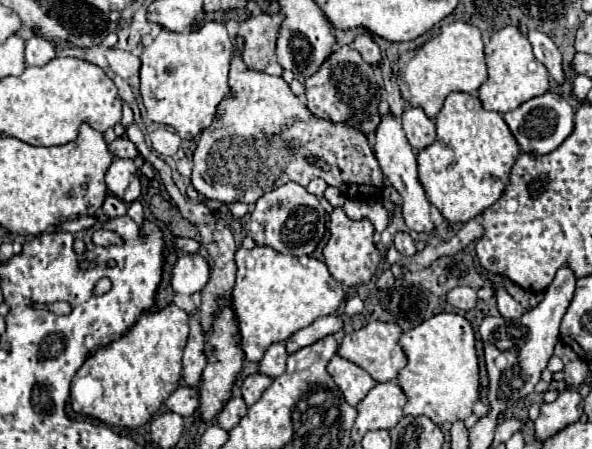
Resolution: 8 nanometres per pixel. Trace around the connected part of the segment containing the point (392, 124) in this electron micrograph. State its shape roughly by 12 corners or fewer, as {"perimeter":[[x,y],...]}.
{"perimeter":[[383,115],[375,157],[411,231],[433,233],[431,203],[403,127]]}

